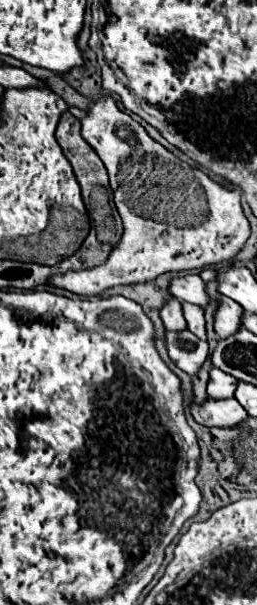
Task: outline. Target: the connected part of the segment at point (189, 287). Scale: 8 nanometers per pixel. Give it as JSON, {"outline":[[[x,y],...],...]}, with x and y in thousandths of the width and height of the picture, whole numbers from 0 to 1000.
{"outline":[[[755,453],[755,456],[708,456],[669,463],[661,469],[661,483],[716,499],[739,502],[770,502],[770,506],[802,506],[817,499],[817,486],[802,479],[802,466]]]}

